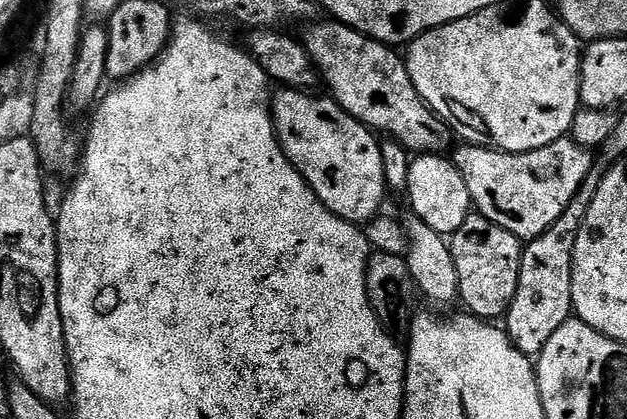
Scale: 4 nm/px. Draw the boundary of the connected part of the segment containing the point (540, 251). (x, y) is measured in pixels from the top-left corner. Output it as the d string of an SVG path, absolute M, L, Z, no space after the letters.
M593 170L585 174L585 182L581 182L573 202L565 206L561 218L557 218L557 222L553 222L553 226L549 226L545 234L541 234L524 247L517 290L513 294L513 302L507 307L505 334L515 348L527 356L538 357L545 342L549 342L549 338L553 338L553 334L561 330L565 321L572 319L573 250L577 234L585 222L585 214L602 181L602 171Z

